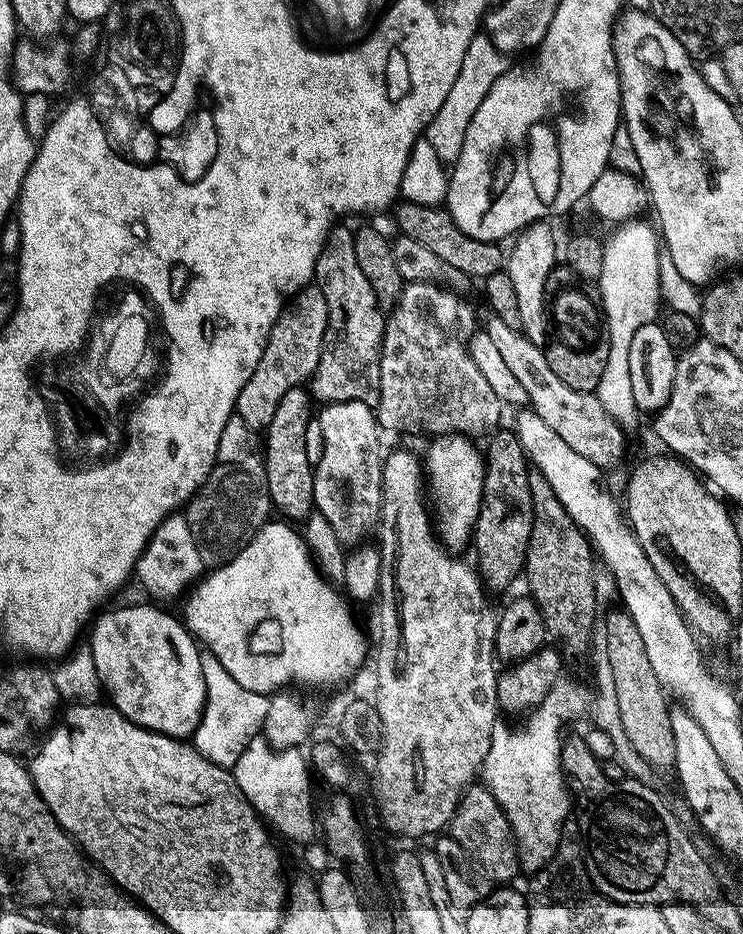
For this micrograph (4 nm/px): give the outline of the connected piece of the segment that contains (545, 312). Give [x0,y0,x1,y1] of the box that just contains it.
[506,222,556,346]

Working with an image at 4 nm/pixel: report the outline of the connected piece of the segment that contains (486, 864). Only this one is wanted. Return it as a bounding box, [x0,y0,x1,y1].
[450,787,516,882]

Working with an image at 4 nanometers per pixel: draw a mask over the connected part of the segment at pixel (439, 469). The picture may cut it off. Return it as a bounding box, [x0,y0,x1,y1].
[426,434,484,550]

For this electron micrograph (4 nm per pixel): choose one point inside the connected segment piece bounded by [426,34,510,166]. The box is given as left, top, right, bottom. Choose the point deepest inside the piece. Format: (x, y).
(484, 64)

